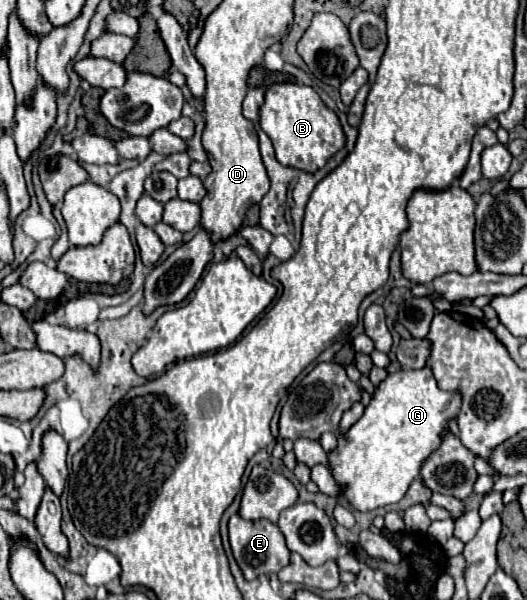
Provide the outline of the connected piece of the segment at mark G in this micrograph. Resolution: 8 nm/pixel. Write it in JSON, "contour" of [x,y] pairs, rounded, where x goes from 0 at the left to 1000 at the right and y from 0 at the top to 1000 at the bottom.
{"contour":[[[818,612],[803,615],[761,615],[738,625],[712,652],[700,678],[689,695],[662,715],[662,722],[639,722],[639,748],[624,755],[628,785],[636,798],[655,808],[651,828],[681,852],[708,852],[738,838],[753,838],[772,822],[776,808],[795,795],[795,782],[806,765],[829,752],[837,742],[837,728],[852,718],[852,702],[867,695],[875,682],[875,655],[871,652],[837,652],[818,622]]]}

